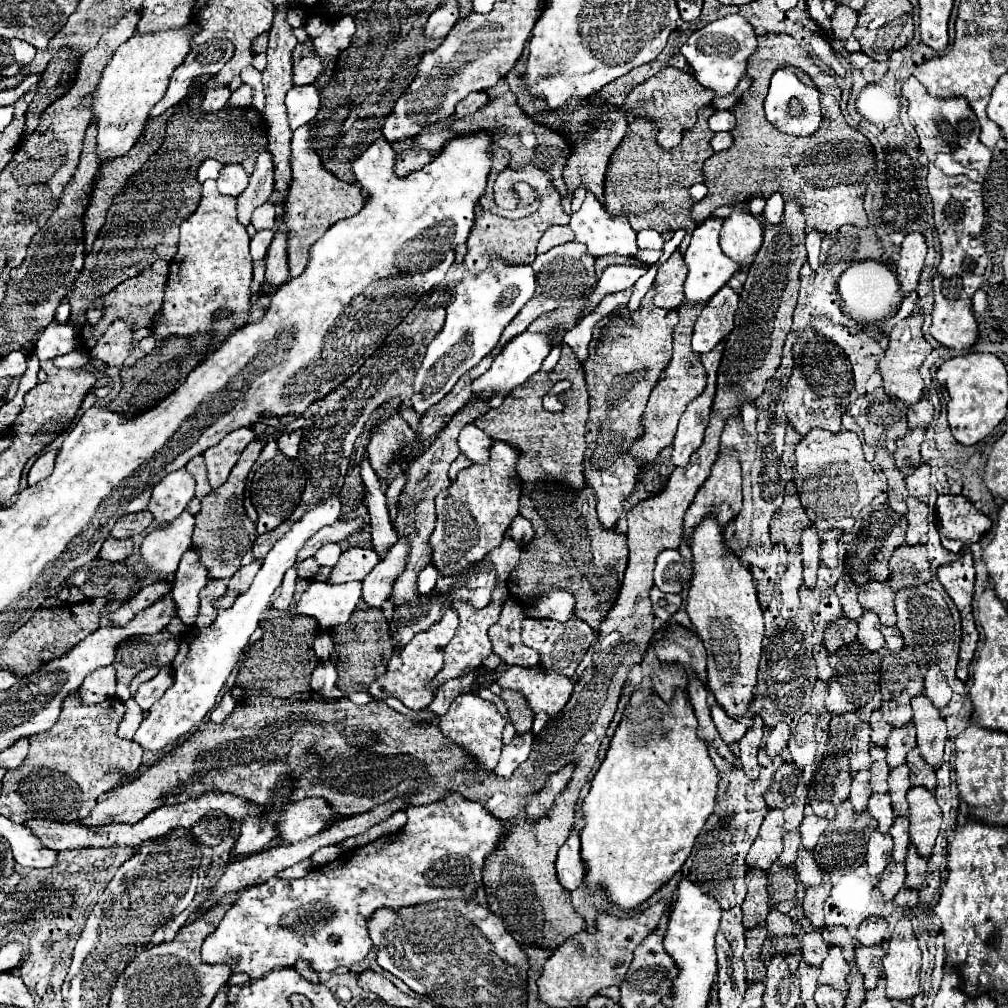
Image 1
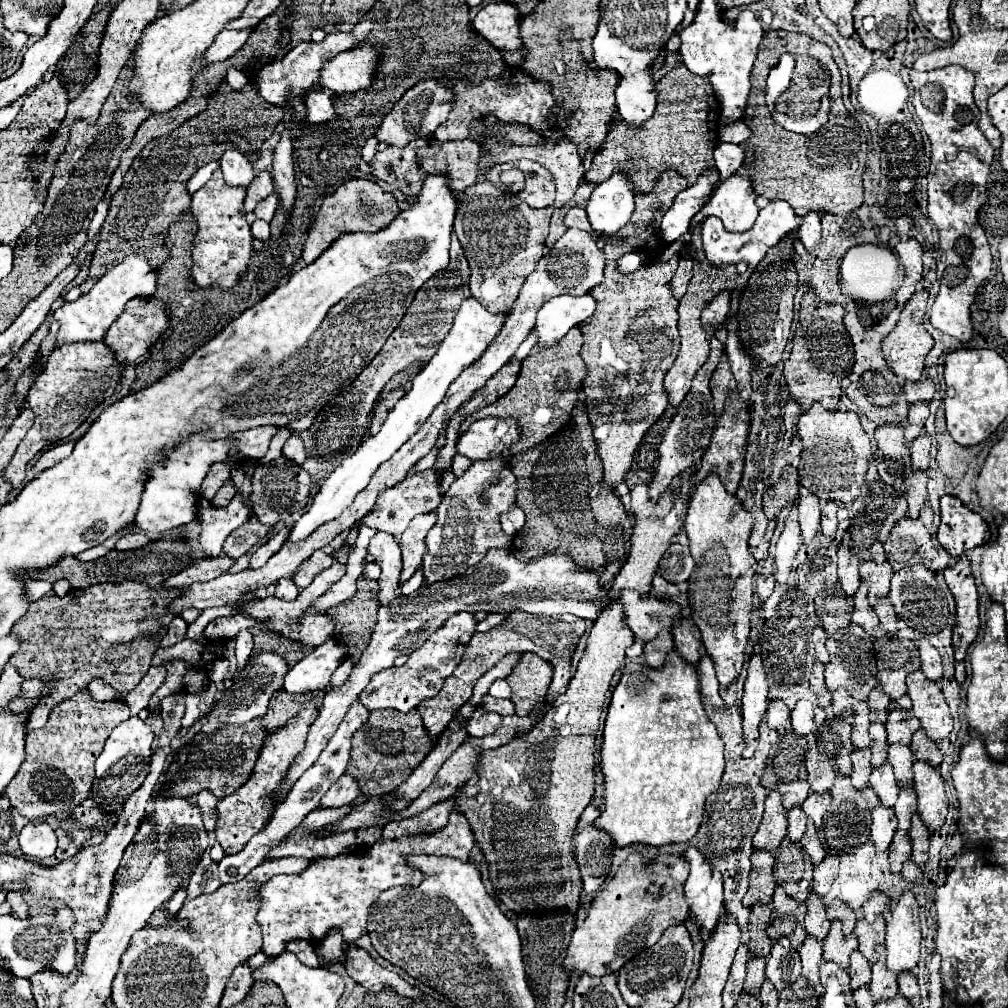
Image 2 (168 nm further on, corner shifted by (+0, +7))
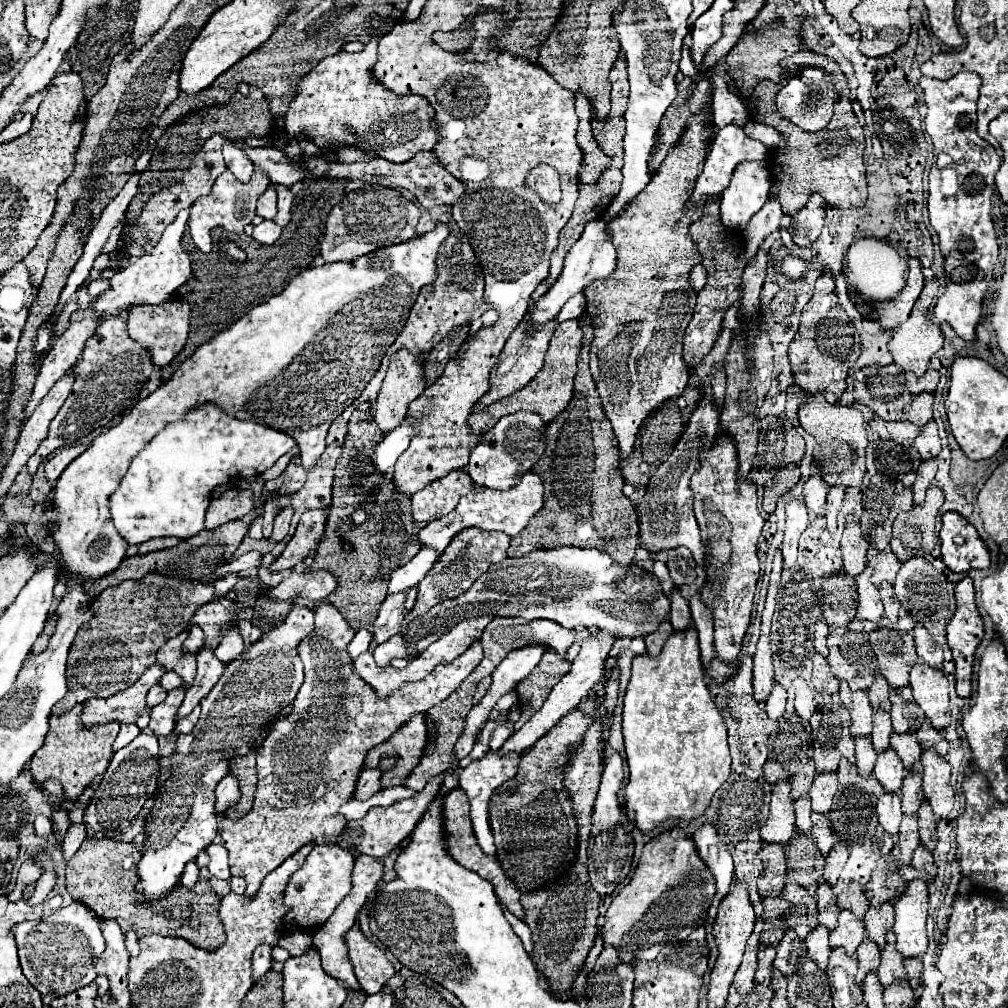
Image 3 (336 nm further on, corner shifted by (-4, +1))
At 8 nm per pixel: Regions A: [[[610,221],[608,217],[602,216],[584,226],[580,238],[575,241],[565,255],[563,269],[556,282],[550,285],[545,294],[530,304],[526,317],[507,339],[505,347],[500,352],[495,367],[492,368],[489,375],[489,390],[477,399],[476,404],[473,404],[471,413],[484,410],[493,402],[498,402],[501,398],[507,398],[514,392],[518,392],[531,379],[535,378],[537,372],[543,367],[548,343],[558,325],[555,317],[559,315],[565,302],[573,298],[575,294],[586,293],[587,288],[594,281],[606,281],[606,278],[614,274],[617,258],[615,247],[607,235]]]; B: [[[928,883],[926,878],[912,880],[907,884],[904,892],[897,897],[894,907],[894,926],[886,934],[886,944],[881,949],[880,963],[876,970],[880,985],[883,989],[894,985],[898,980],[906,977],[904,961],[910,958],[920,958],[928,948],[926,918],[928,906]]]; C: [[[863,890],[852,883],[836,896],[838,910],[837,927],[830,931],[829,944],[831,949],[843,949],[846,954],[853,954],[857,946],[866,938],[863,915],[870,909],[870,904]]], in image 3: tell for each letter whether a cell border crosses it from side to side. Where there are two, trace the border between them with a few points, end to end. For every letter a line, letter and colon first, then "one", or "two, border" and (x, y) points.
A: two, border (526, 316), (527, 321), (524, 330), (529, 333), (535, 332), (548, 321), (554, 319)
B: two, border (892, 930), (895, 936), (895, 949), (905, 959)
C: two, border (840, 910), (847, 909), (862, 919)

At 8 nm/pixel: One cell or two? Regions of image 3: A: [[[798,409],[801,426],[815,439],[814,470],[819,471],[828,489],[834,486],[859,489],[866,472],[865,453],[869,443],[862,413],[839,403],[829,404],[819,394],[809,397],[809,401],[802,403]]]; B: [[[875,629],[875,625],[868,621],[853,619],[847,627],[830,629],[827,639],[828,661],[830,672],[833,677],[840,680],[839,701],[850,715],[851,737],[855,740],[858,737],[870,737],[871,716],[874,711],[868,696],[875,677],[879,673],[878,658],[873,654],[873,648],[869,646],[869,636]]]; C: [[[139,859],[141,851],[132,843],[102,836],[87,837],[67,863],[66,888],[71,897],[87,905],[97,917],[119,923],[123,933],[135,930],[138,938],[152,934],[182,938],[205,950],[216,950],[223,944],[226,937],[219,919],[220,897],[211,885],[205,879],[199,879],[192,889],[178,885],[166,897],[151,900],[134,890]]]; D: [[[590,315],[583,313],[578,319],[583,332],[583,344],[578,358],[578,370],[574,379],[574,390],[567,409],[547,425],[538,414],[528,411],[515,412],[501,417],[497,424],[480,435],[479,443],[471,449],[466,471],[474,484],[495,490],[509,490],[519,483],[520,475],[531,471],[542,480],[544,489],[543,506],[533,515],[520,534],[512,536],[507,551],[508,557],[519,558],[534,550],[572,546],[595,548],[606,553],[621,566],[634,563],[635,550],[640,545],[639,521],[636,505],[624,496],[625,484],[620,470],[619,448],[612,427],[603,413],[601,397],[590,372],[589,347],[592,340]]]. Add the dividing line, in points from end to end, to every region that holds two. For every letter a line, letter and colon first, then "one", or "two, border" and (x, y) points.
A: one
B: two, border (840, 681), (843, 680), (853, 690), (862, 689), (867, 691)
C: one
D: two, border (546, 425), (545, 447), (541, 456), (530, 470)

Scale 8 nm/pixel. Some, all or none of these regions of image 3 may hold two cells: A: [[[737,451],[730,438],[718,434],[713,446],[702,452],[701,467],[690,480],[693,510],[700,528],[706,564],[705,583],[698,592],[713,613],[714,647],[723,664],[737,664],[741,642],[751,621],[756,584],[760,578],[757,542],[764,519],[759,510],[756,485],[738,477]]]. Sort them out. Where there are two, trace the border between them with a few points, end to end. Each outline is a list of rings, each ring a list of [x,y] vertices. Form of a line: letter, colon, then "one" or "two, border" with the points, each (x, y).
A: one

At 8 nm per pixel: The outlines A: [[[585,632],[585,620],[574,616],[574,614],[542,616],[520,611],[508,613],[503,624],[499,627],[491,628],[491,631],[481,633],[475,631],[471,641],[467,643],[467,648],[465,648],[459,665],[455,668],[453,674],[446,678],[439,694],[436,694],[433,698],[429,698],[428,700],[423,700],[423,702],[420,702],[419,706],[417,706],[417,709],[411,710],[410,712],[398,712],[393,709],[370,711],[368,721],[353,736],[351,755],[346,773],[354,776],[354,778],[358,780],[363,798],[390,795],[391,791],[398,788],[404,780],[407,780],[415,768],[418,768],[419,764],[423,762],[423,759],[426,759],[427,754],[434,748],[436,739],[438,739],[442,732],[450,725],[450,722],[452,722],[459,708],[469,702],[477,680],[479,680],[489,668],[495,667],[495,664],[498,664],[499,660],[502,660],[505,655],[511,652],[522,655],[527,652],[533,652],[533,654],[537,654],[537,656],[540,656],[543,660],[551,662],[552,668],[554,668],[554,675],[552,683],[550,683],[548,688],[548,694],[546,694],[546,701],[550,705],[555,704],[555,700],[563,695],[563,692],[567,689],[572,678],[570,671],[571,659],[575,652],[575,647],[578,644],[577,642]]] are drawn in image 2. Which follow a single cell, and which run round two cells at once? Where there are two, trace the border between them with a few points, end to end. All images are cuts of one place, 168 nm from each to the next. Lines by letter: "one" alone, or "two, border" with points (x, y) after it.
A: two, border (416, 709), (422, 719), (426, 732), (435, 739)

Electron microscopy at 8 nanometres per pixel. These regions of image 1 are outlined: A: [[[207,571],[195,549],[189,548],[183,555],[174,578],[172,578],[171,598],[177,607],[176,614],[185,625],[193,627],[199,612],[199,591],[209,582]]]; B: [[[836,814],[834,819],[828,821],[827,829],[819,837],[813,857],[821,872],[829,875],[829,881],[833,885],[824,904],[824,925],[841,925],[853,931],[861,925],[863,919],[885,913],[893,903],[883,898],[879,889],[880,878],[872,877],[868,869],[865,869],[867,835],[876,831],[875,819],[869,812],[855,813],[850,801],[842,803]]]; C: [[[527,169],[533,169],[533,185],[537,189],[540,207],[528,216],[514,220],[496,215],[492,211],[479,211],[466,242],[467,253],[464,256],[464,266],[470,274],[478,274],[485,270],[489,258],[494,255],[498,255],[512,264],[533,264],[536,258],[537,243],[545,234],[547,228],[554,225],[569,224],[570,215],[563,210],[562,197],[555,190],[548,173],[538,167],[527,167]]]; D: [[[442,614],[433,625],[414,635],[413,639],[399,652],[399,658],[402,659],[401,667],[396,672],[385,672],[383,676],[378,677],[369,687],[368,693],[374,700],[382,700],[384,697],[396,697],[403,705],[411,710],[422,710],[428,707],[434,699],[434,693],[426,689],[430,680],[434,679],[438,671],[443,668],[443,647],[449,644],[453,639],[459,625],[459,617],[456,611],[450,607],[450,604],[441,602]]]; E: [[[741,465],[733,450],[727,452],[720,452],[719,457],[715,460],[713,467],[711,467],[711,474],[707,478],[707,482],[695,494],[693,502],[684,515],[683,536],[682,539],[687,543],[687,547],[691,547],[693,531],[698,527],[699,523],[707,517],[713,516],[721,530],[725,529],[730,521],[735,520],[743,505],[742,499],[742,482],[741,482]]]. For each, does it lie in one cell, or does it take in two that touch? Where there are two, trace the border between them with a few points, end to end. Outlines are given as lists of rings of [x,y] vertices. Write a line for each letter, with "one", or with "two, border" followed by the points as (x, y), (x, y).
A: one
B: one
C: one
D: one
E: one

